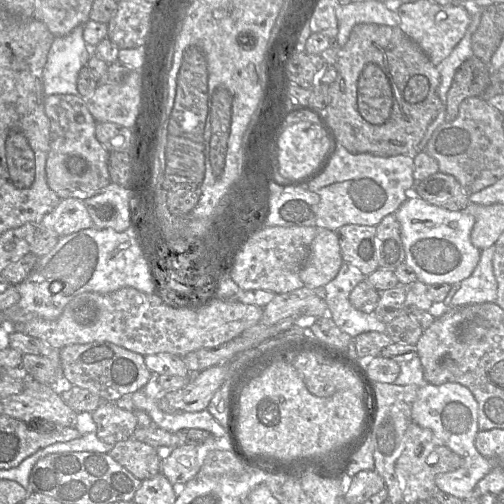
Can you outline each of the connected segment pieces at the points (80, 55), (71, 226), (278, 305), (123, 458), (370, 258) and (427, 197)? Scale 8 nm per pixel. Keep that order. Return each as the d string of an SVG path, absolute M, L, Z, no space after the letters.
M79 25L69 34L54 38L43 71L43 89L46 96L53 94L79 95L78 74L84 66L87 66L92 54L92 49L84 41L83 30L84 25Z
M76 198L60 199L56 208L43 217L39 229L53 232L60 238L92 228L92 219L83 201Z
M302 287L290 292L276 294L263 308L261 324L274 325L286 318L301 316L322 317L328 315L324 288Z
M134 438L116 443L109 454L141 481L160 473L161 459L157 449Z
M348 224L336 230L344 262L357 268L365 277L377 270L376 228Z
M437 172L415 186L418 197L425 202L450 211L465 211L469 196L455 177Z

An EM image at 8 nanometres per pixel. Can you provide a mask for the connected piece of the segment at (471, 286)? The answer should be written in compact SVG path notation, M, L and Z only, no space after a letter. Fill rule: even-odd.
M494 246L481 251L480 259L472 274L459 283L450 307L469 304L495 303L497 282L493 273Z

